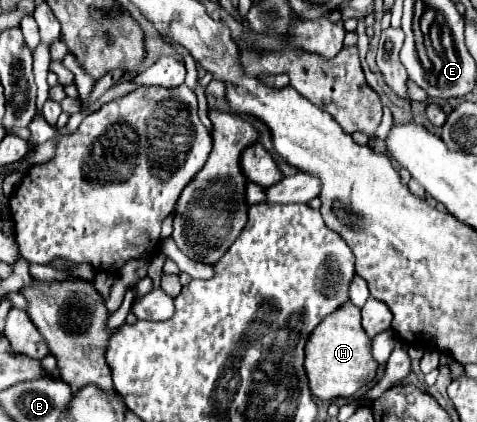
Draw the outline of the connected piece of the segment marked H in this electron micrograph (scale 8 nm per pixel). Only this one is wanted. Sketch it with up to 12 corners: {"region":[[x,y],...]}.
{"region":[[350,301],[318,323],[304,369],[318,399],[348,399],[376,377]]}

